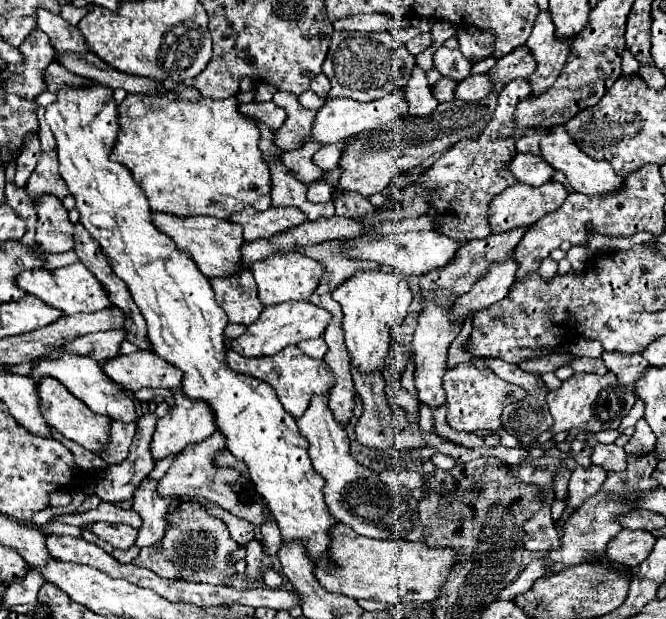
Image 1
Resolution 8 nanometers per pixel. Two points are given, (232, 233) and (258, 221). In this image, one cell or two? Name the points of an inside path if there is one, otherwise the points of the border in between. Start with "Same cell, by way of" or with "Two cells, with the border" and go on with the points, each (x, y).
Two cells, with the border (227, 219), (230, 222), (240, 224), (240, 226), (243, 228), (243, 237), (245, 242)

